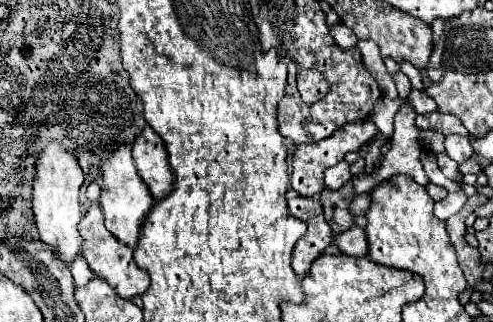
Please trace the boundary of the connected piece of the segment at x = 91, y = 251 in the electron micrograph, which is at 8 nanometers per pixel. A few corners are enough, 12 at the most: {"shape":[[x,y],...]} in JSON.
{"shape":[[100,205],[78,223],[82,255],[132,299],[150,285],[132,249],[104,227]]}

